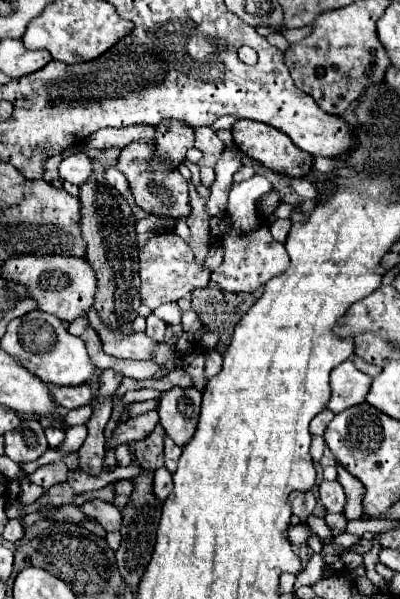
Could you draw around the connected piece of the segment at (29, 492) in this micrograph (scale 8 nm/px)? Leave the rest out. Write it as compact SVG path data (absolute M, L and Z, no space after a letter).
M24 473L22 477L20 477L20 485L22 485L22 495L20 495L20 503L22 505L30 505L30 503L34 503L38 497L42 497L44 495L44 489L40 487L40 485L34 485L30 479L28 479L28 475Z

